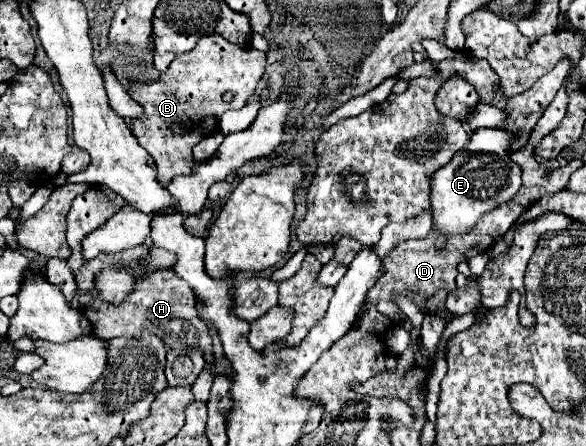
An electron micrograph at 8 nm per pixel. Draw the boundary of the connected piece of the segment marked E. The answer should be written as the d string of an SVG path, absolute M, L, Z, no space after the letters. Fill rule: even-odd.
M480 129L470 137L468 149L460 151L452 159L452 163L444 165L432 177L432 213L434 213L434 227L444 235L466 233L472 229L480 217L488 211L506 203L516 195L522 185L520 167L510 161L508 151L508 133L500 129ZM482 159L498 159L498 165L482 165Z

